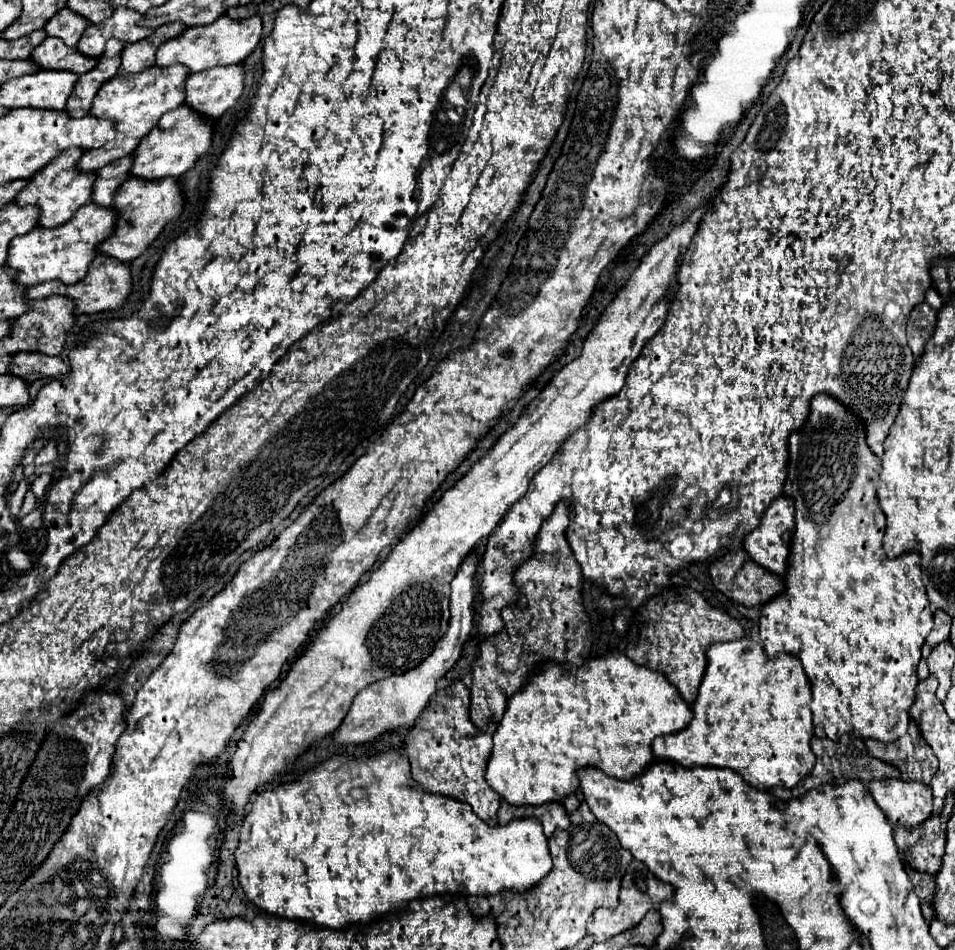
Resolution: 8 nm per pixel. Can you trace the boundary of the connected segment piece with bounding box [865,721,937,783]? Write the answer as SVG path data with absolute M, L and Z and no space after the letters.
M909 723L907 735L897 739L897 743L881 743L865 739L869 755L879 757L885 763L895 765L905 781L929 783L937 773L937 757L929 751L925 739L921 739L921 729L917 723Z

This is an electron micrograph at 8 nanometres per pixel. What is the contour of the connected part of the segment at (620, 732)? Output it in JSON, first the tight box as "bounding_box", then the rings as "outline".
{"bounding_box":[485,651,693,805],"outline":[[[613,651],[609,657],[591,657],[581,667],[571,665],[571,663],[549,663],[549,667],[541,667],[541,671],[537,671],[537,675],[533,675],[533,679],[529,679],[529,683],[525,683],[525,687],[521,687],[521,691],[517,691],[517,695],[513,695],[513,699],[509,699],[509,707],[505,709],[505,719],[501,719],[501,725],[493,733],[493,751],[487,761],[485,779],[511,805],[543,805],[543,803],[551,803],[551,801],[563,801],[569,793],[579,789],[579,779],[575,773],[577,767],[591,765],[611,777],[633,779],[653,759],[651,741],[657,735],[669,735],[669,733],[685,729],[691,719],[693,719],[691,707],[681,699],[681,693],[677,691],[677,687],[673,687],[673,683],[669,683],[665,679],[665,675],[661,675],[659,671],[649,671],[649,667],[637,667],[637,663],[629,661],[627,655],[623,655],[621,651]]]}

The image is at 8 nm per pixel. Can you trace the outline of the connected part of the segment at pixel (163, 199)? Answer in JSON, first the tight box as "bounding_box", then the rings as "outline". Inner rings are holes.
{"bounding_box":[97,177,183,263],"outline":[[[129,177],[125,183],[121,183],[119,191],[115,191],[113,211],[117,213],[117,223],[113,233],[97,247],[97,253],[129,263],[149,247],[149,243],[163,231],[163,227],[181,213],[181,209],[183,193],[177,179],[167,177],[159,181],[141,181],[137,177]]]}

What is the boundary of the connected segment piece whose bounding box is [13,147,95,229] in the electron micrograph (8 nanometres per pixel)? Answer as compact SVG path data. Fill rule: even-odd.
M73 147L69 151L61 151L61 155L57 155L57 159L53 159L53 163L49 163L49 167L43 167L41 171L37 171L37 175L33 175L29 179L29 187L25 187L25 191L19 191L19 195L13 203L39 207L39 211L41 211L39 225L45 229L53 229L53 227L67 223L79 207L83 207L91 201L91 193L93 193L95 173L83 173L83 171L77 171L77 167L75 167L81 155L83 155L83 151L77 147Z

